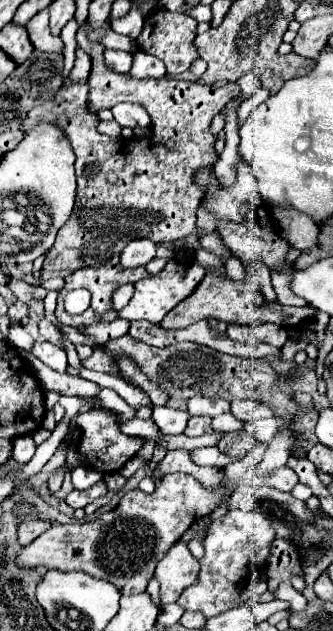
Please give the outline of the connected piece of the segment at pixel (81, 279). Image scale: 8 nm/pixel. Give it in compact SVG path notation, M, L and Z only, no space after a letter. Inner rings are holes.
M116 253L116 255L112 255L106 263L100 263L100 265L94 265L94 267L86 267L86 269L80 269L80 271L74 271L72 275L68 275L64 281L66 281L66 285L60 289L60 293L58 293L58 307L56 307L56 317L60 319L60 323L62 325L70 325L70 327L80 327L80 325L90 325L90 323L98 323L100 321L100 315L104 313L104 311L108 311L110 309L110 297L112 297L112 293L120 287L120 285L125 285L128 283L135 283L140 279L147 277L148 273L145 267L138 267L135 269L124 269L122 265L120 265L120 255ZM76 287L86 287L90 293L92 293L92 305L82 313L82 315L68 315L66 311L64 311L64 297L66 297L66 293L68 291L72 291L72 289L76 289Z

